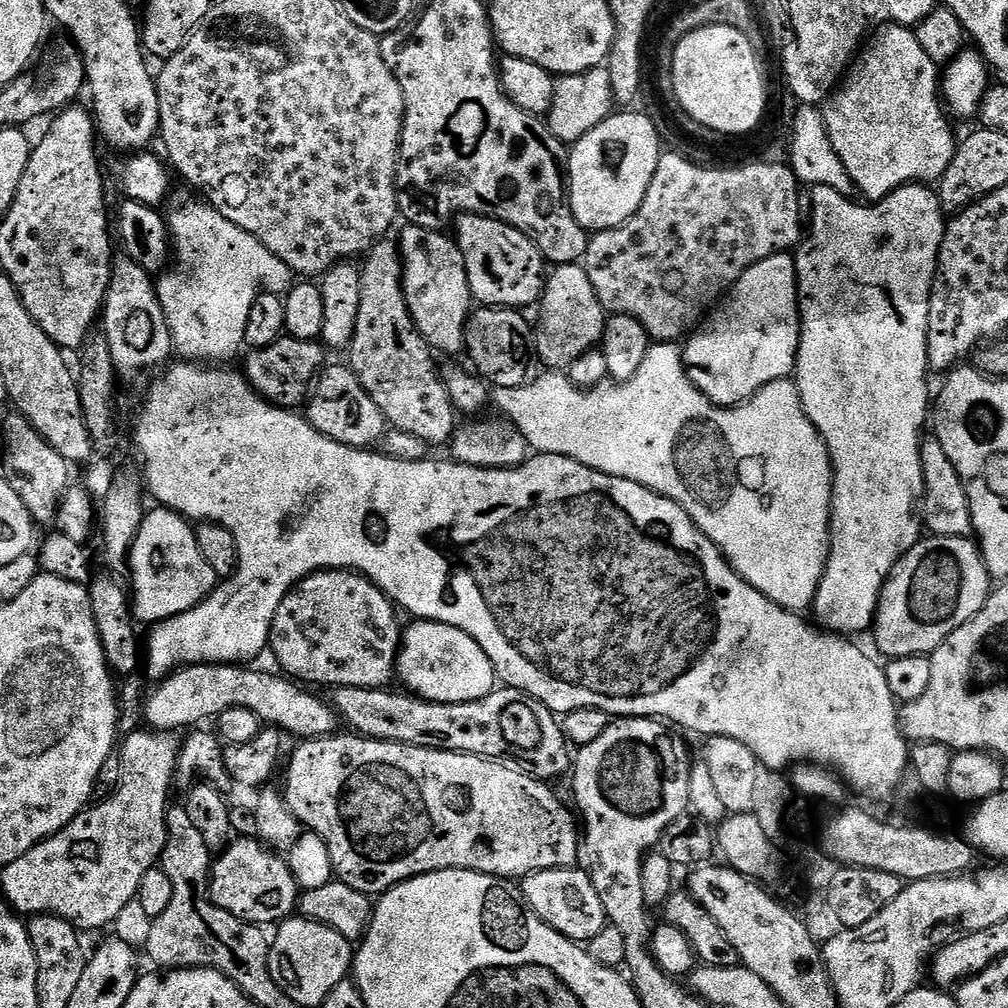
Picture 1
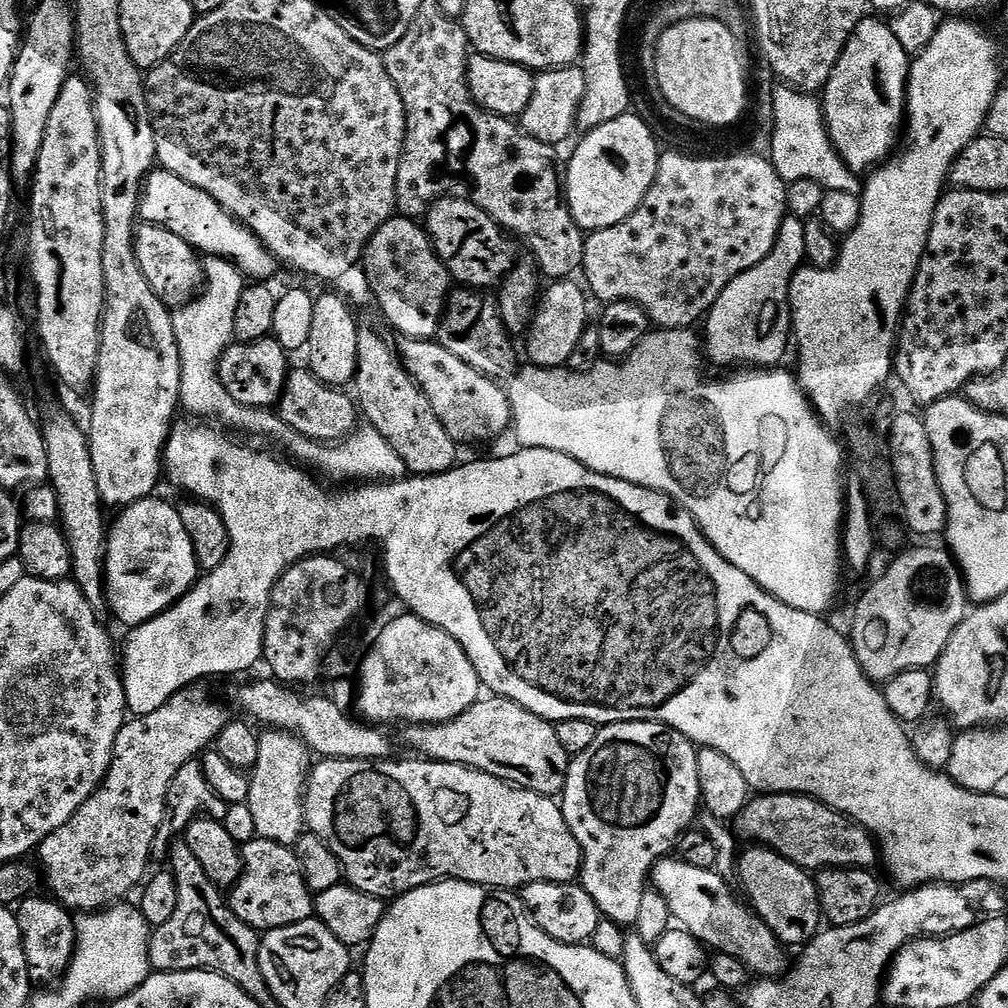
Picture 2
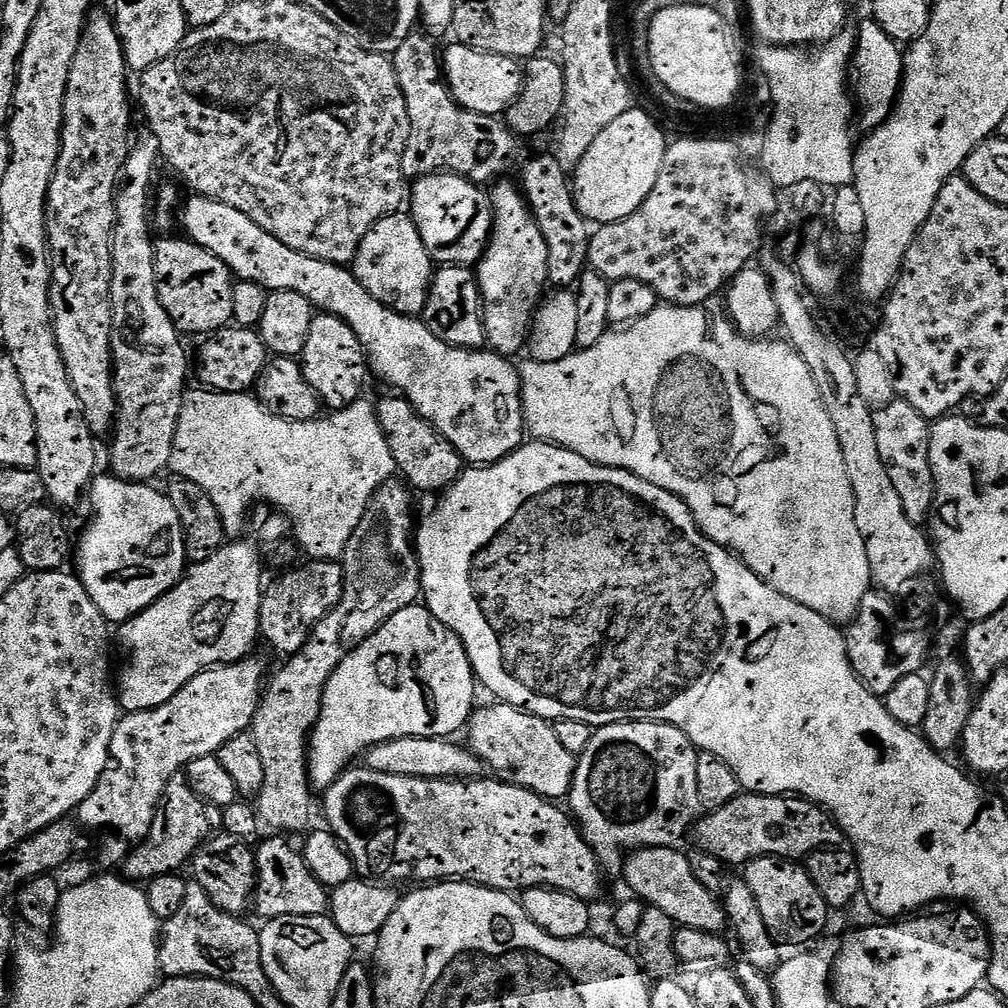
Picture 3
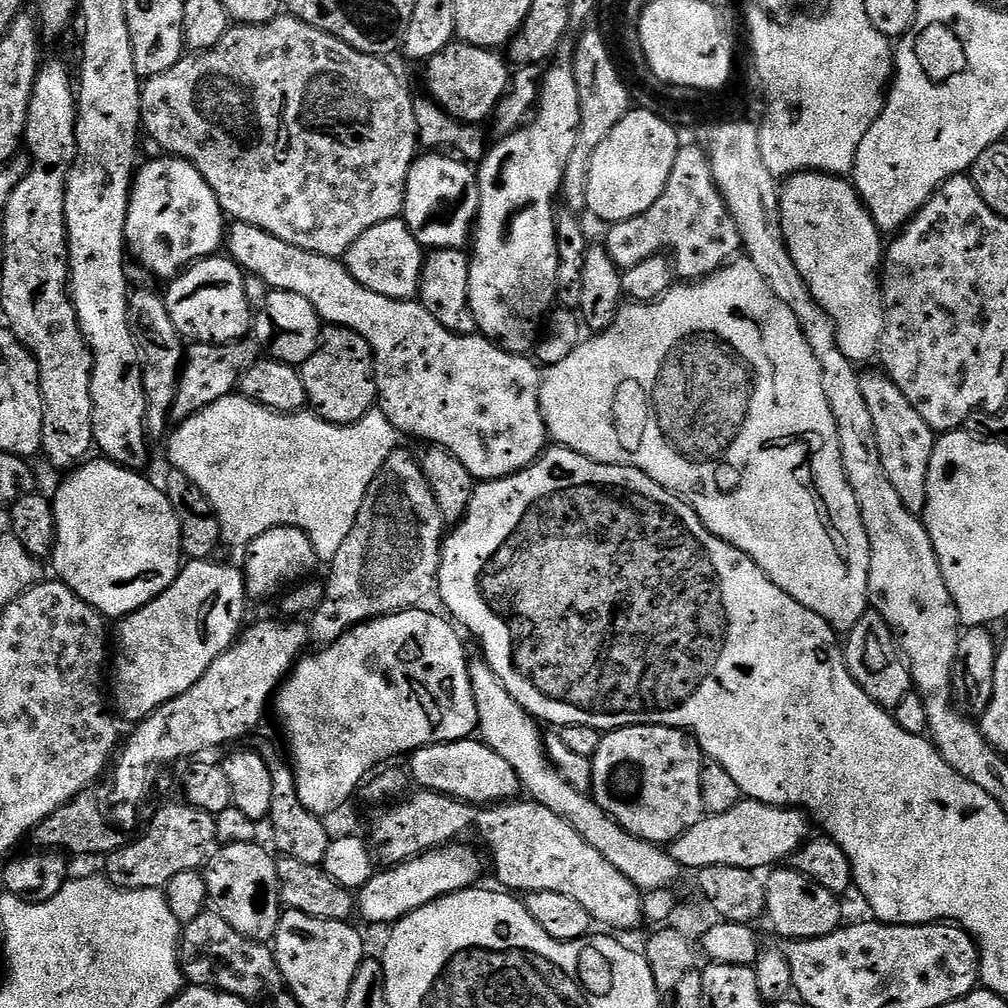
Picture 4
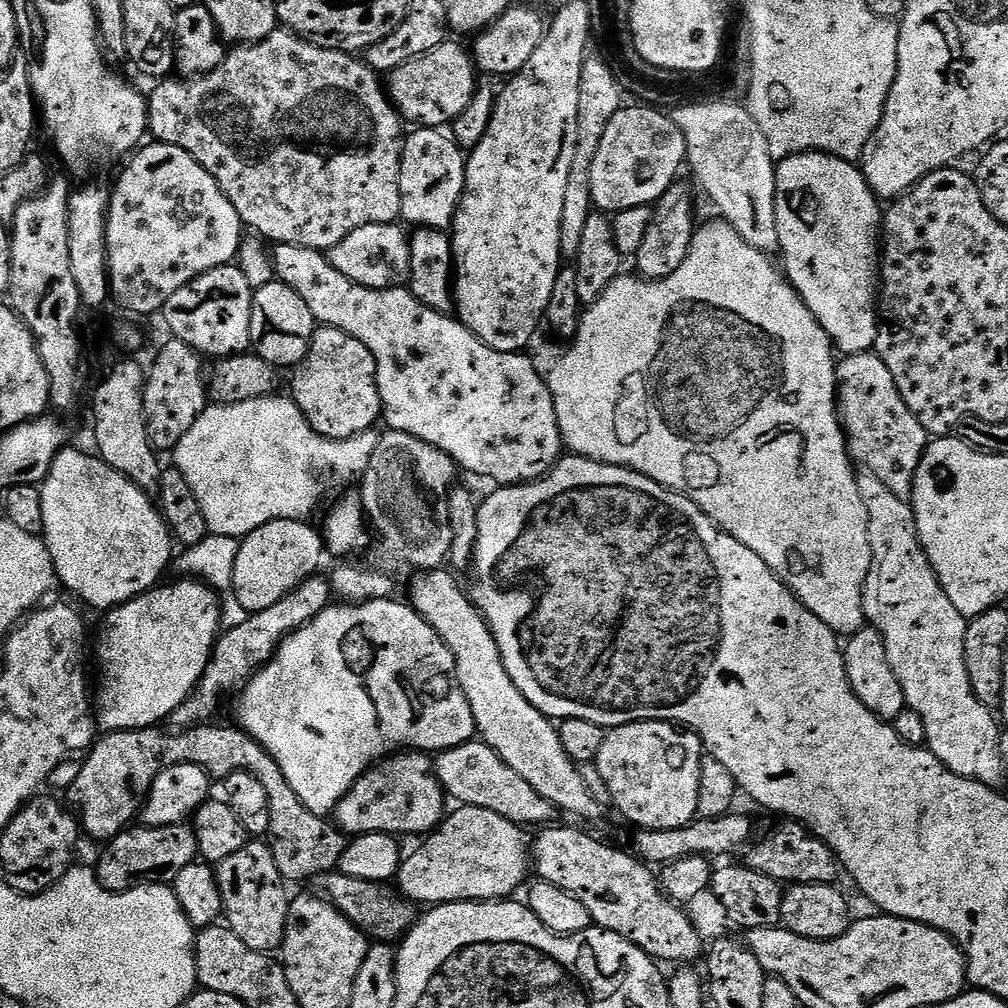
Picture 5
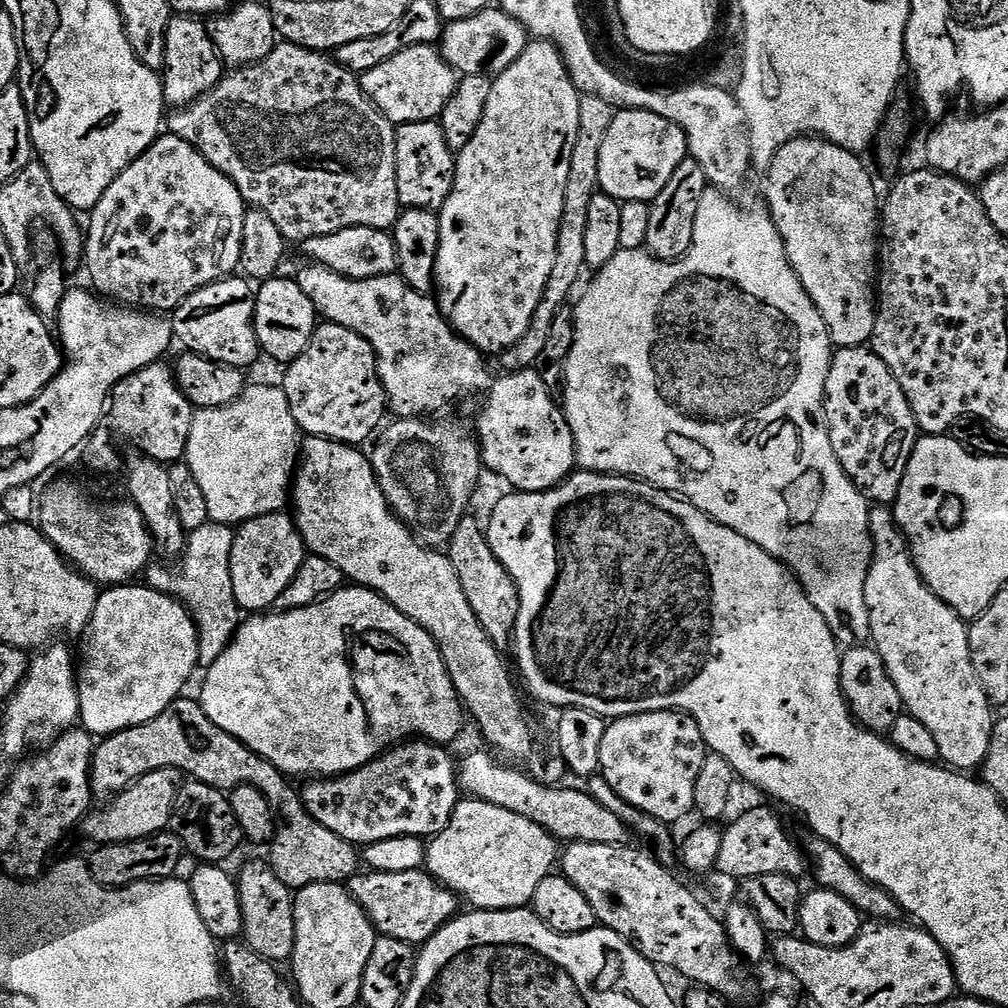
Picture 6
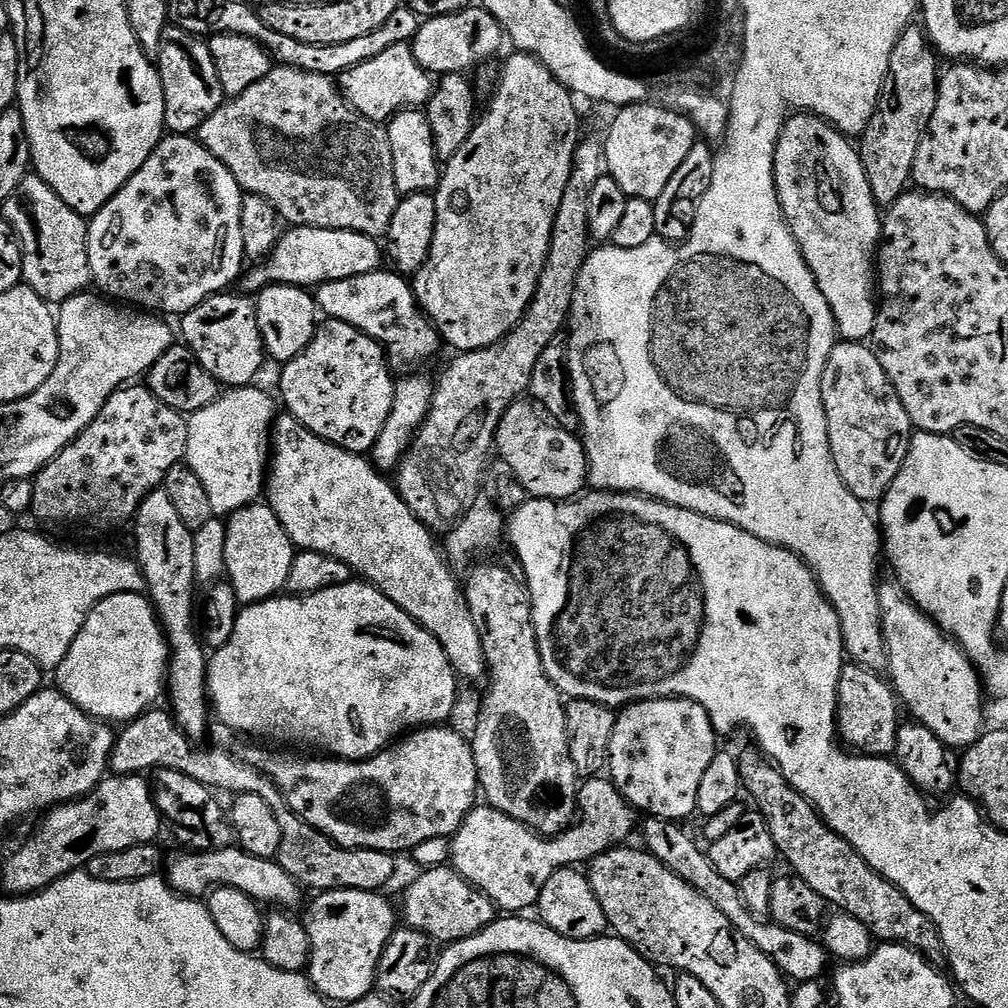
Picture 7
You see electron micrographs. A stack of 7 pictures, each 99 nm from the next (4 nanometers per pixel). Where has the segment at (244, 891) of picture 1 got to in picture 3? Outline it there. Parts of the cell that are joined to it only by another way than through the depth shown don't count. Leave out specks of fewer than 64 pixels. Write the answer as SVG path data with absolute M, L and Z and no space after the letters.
M272 834L269 840L264 840L260 844L260 848L255 849L256 854L256 894L254 897L254 912L264 916L265 921L277 920L278 918L286 918L287 916L322 916L329 911L330 908L330 892L325 888L322 882L318 882L318 878L314 878L314 874L306 866L303 855L299 851L296 852L284 840L285 837L280 834Z

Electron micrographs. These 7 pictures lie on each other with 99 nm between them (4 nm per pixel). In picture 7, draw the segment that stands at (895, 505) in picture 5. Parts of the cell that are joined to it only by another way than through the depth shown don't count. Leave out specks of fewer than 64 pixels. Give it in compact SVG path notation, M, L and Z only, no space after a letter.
M881 583L879 589L882 613L880 621L888 655L886 672L899 703L906 712L908 707L908 712L912 715L909 717L915 723L934 730L945 748L968 748L986 728L985 693L982 691L979 673L959 644L949 638L920 607L913 604L899 584Z

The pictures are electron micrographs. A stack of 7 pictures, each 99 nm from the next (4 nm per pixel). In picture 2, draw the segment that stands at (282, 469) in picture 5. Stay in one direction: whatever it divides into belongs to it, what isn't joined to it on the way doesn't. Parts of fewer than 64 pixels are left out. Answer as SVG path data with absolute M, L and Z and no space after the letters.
M208 258L203 261L203 266L204 283L198 295L172 312L174 338L178 342L178 358L182 366L180 403L183 411L193 412L188 414L196 418L219 422L229 429L237 428L232 429L237 433L253 432L256 436L273 436L276 440L284 436L284 448L289 452L285 453L289 457L336 480L391 482L401 479L406 469L402 458L398 458L398 450L394 450L394 446L390 446L390 442L386 442L386 438L382 438L382 434L370 426L357 427L345 440L326 445L287 428L275 411L247 408L230 398L220 380L220 359L234 340L234 310L238 310L238 298L242 298L246 277L229 260Z

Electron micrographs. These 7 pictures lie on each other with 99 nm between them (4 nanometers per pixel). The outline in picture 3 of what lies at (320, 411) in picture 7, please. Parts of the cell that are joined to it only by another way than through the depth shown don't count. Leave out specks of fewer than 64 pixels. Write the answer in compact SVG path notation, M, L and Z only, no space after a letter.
M327 314L313 315L306 346L298 359L306 382L314 386L321 405L328 407L329 404L329 409L332 410L348 408L365 395L364 383L370 377L368 356L362 342L358 342L358 334L354 334L354 330L350 330L350 326L342 322L342 318Z

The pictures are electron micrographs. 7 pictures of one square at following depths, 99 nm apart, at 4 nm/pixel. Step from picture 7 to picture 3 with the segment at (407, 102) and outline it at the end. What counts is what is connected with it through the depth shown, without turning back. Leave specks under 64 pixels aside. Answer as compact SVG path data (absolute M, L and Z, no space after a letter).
M452 42L442 54L444 78L452 96L468 112L499 117L521 96L525 69L519 59Z

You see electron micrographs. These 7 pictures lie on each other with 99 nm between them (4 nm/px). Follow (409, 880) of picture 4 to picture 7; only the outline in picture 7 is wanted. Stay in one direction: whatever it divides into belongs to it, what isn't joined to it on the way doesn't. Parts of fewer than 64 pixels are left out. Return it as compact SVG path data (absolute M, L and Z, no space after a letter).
M588 778L579 785L578 819L565 832L559 832L551 838L541 838L525 824L502 814L497 808L476 806L469 812L455 836L451 837L450 864L459 876L466 878L468 884L474 885L489 896L501 913L524 914L527 913L524 912L527 908L535 909L539 905L542 886L550 882L550 878L559 868L587 865L603 852L623 845L627 841L624 839L635 828L637 831L638 820L636 824L635 815L637 816L637 813L632 805L620 795L615 784L608 778Z

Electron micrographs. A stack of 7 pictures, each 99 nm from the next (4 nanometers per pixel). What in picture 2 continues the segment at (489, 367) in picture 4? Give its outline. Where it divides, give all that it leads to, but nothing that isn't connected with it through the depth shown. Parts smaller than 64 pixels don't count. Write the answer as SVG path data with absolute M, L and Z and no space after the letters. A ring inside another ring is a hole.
M159 166L153 167L144 181L144 190L140 193L139 219L145 224L157 224L170 234L178 234L191 248L199 253L220 260L229 260L239 272L252 282L268 282L278 269L278 261L272 251L258 239L240 220L236 220L206 190L182 182L178 174ZM401 339L398 355L410 378L426 394L438 422L446 426L446 434L457 445L484 444L487 440L496 440L512 426L512 399L509 398L505 385L498 380L483 376L474 366L466 366L462 358L454 358L435 339Z

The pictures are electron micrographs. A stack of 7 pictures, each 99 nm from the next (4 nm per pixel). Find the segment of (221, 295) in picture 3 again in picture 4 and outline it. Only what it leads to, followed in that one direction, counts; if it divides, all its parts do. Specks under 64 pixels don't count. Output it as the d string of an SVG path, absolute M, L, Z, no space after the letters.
M224 254L195 260L167 285L164 305L177 332L185 341L198 344L240 342L253 331L254 308L246 298L245 273L235 260Z

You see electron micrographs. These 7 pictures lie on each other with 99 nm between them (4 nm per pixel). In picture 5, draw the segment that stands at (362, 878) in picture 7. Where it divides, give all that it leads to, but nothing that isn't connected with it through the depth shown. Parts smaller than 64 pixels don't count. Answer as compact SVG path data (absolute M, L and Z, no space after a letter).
M216 723L188 726L176 730L180 732L173 736L163 732L160 726L104 732L87 749L83 757L84 765L73 778L72 789L68 792L69 798L77 804L74 812L83 835L99 842L112 840L137 819L138 809L146 793L164 767L176 763L194 763L204 768L216 782L224 781L235 772L249 772L258 778L258 782L262 782L266 798L270 798L270 830L267 839L274 854L274 862L285 881L310 882L316 876L337 871L346 847L345 833L335 823L314 814L304 805L298 794L294 794L290 782L286 782L286 774L282 774L278 762L270 758L268 751L249 732L239 726L223 728Z

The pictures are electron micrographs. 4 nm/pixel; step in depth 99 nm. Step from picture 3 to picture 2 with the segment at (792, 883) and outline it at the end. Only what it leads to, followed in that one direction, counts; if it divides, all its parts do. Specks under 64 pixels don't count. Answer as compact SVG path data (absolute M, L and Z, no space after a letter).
M750 846L737 859L737 879L746 890L753 911L763 918L785 947L801 947L822 926L820 898L815 879L803 868L763 846Z

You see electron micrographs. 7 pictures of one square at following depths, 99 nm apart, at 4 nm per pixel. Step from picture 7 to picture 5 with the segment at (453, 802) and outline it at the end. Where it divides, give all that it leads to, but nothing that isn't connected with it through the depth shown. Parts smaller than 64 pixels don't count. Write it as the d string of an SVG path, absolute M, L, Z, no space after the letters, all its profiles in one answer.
M404 750L379 761L356 779L354 786L336 803L334 823L341 832L352 838L375 832L384 832L397 838L423 837L440 827L440 821L446 815L444 800L446 793L440 785L440 779L436 777L433 757L419 750Z

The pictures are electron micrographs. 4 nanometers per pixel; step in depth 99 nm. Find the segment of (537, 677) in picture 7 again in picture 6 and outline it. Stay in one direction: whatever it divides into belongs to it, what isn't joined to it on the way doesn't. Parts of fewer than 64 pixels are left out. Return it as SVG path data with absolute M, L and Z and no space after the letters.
M466 515L462 522L458 522L458 530L454 530L454 534L448 539L446 555L454 566L454 574L458 574L458 582L462 582L462 590L470 602L470 610L474 610L482 630L486 630L497 648L504 650L509 647L512 631L518 622L520 595L508 571L490 550L485 525L481 521L479 524L474 516Z

